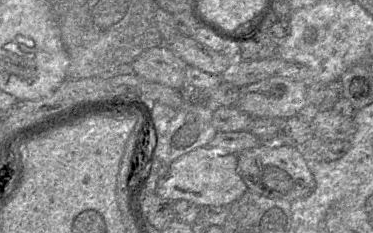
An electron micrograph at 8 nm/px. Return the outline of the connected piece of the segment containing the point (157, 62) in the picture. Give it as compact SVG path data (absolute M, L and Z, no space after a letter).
M166 45L148 49L132 62L135 75L173 89L185 85L187 66Z

